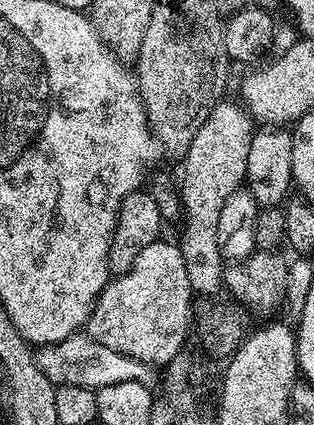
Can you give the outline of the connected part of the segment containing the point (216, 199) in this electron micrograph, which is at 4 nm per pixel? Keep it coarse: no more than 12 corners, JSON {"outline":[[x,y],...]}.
{"outline":[[220,101],[181,160],[192,292],[224,290],[217,221],[244,186],[257,127]]}

